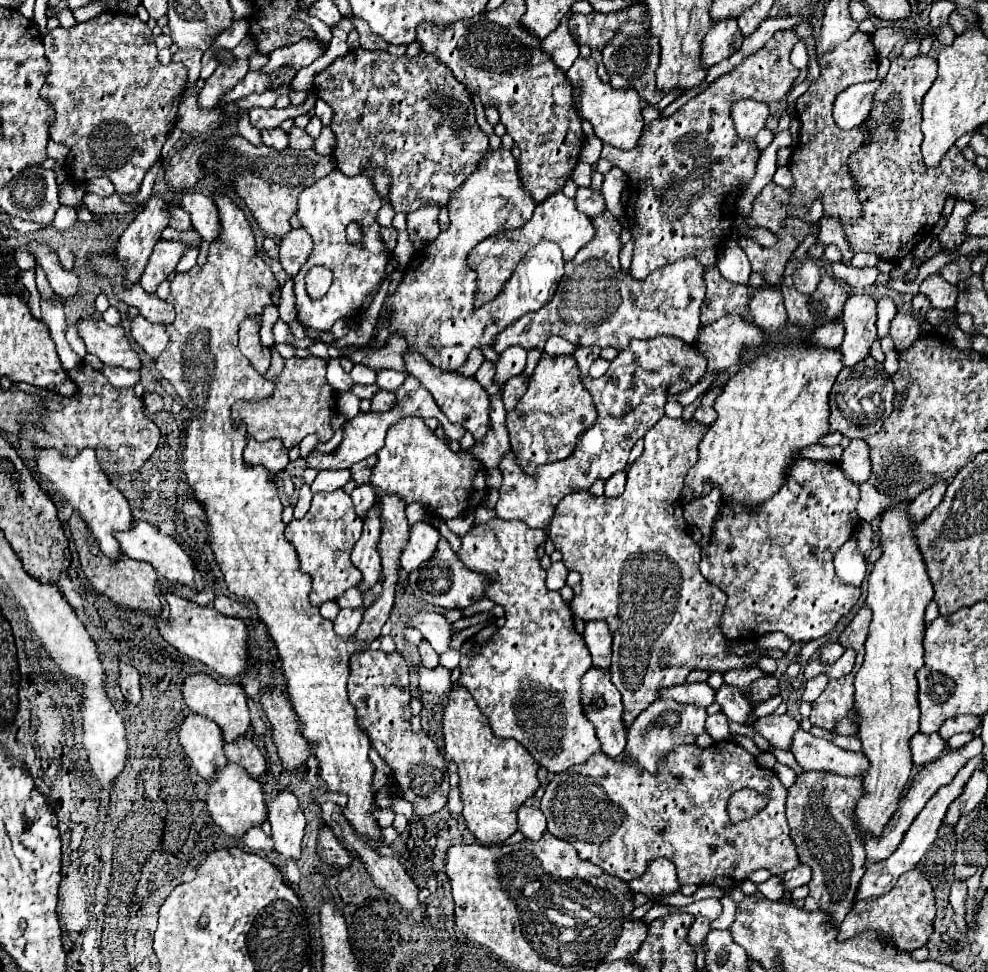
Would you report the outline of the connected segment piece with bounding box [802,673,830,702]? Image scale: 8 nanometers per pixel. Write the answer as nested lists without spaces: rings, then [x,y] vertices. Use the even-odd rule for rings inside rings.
[[[820,673],[818,677],[812,677],[810,681],[806,681],[806,689],[804,689],[804,693],[802,693],[802,701],[814,701],[814,699],[824,691],[824,687],[826,687],[828,681],[830,681],[830,677],[828,677],[826,673]]]

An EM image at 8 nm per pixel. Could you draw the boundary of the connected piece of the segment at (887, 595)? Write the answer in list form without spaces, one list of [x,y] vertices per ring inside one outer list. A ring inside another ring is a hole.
[[[902,501],[896,507],[888,507],[880,515],[880,525],[878,525],[878,535],[880,535],[880,547],[882,547],[882,557],[874,563],[874,569],[868,577],[868,597],[866,605],[872,609],[872,623],[870,623],[870,635],[866,639],[866,655],[864,655],[864,665],[856,673],[856,709],[862,715],[860,721],[860,741],[862,741],[862,751],[870,759],[870,769],[866,771],[864,779],[864,789],[866,797],[860,799],[856,807],[856,819],[860,821],[862,833],[870,831],[874,835],[882,833],[884,823],[892,817],[892,813],[898,807],[900,793],[910,777],[912,761],[910,761],[910,739],[918,731],[918,719],[920,719],[920,707],[918,707],[918,681],[916,681],[916,671],[924,665],[924,633],[926,633],[926,621],[924,621],[924,611],[928,603],[934,599],[934,585],[928,577],[924,557],[918,549],[916,541],[916,523],[910,513],[908,513],[910,501]]]

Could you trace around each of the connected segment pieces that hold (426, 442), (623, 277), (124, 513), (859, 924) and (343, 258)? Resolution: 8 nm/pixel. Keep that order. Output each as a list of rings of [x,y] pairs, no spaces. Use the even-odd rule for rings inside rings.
[[[402,417],[388,429],[386,445],[378,451],[378,463],[372,469],[372,489],[378,497],[398,495],[406,505],[420,503],[432,515],[446,521],[482,505],[488,491],[486,475],[486,467],[472,451],[450,451],[448,445],[426,427],[422,417]]]
[[[604,211],[604,215],[592,217],[592,223],[596,227],[596,239],[586,243],[576,253],[576,257],[566,263],[566,273],[564,279],[560,279],[560,287],[556,289],[554,299],[548,301],[540,311],[532,311],[520,317],[516,323],[512,323],[512,327],[506,327],[506,331],[502,331],[494,343],[494,349],[498,353],[502,353],[510,345],[520,345],[524,349],[532,349],[532,347],[542,349],[550,335],[564,337],[576,347],[598,345],[602,349],[614,347],[616,351],[624,351],[632,339],[654,339],[660,335],[682,339],[688,345],[694,343],[700,329],[700,305],[704,299],[704,279],[702,279],[700,263],[696,263],[696,259],[682,259],[657,269],[644,281],[636,281],[630,273],[622,271],[618,261],[618,253],[622,247],[620,221],[610,211]]]
[[[40,449],[36,455],[38,471],[44,473],[44,477],[54,485],[54,491],[64,497],[80,515],[94,515],[92,517],[92,531],[96,533],[96,539],[100,543],[116,547],[118,541],[114,537],[116,531],[128,531],[134,525],[132,511],[128,501],[122,497],[122,493],[110,483],[110,479],[104,475],[104,471],[98,465],[94,451],[82,451],[80,455],[68,459],[52,449]]]
[[[910,869],[908,873],[900,875],[898,883],[892,887],[890,893],[856,901],[850,913],[846,915],[844,923],[840,925],[836,939],[844,941],[844,939],[858,937],[866,931],[876,931],[882,941],[892,939],[898,953],[912,953],[914,949],[924,947],[928,937],[932,935],[934,915],[936,915],[934,889],[930,881],[922,875],[920,869]]]
[[[340,169],[332,171],[332,175],[316,181],[314,185],[306,187],[300,193],[298,199],[298,217],[302,221],[302,227],[312,235],[314,239],[314,251],[304,263],[304,267],[294,277],[294,291],[296,291],[296,305],[298,305],[298,319],[316,331],[330,331],[330,327],[338,319],[360,319],[364,315],[364,301],[372,297],[372,289],[382,283],[382,277],[388,267],[388,251],[384,247],[380,225],[376,221],[376,215],[382,207],[382,197],[376,191],[370,175],[360,173],[356,177],[344,175]],[[356,219],[364,225],[364,243],[362,245],[350,245],[344,237],[346,225]],[[322,265],[328,267],[334,275],[332,287],[322,299],[312,299],[306,293],[304,277],[314,267]]]

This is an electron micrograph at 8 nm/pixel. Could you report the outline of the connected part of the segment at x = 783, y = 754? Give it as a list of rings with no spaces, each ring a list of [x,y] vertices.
[[[772,747],[770,752],[776,757],[776,760],[779,763],[791,767],[796,772],[797,775],[801,774],[804,771],[802,767],[800,767],[800,765],[796,762],[791,751],[780,750]]]

